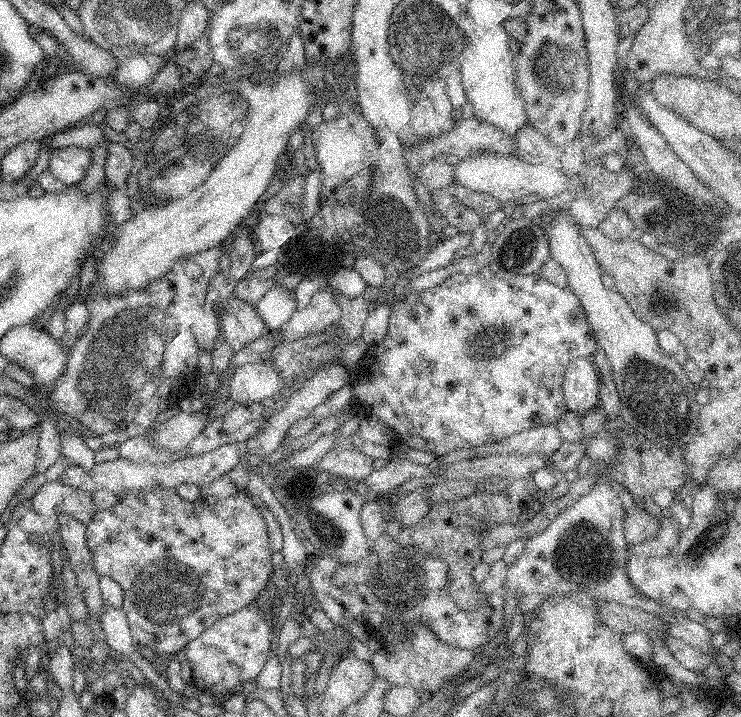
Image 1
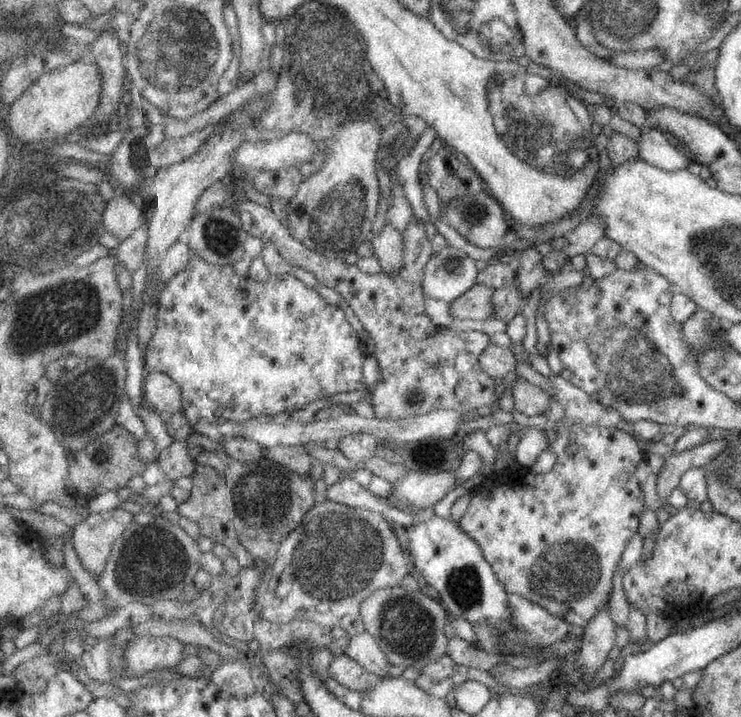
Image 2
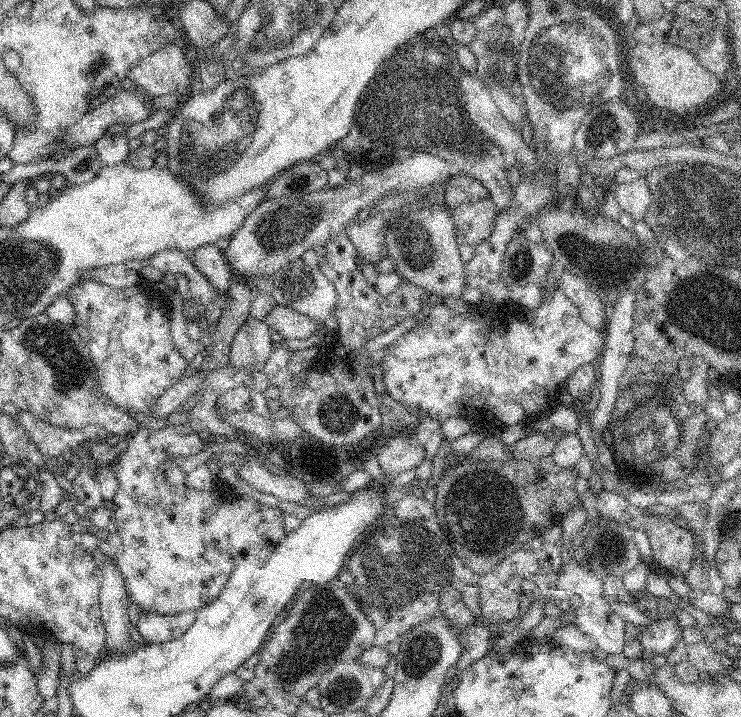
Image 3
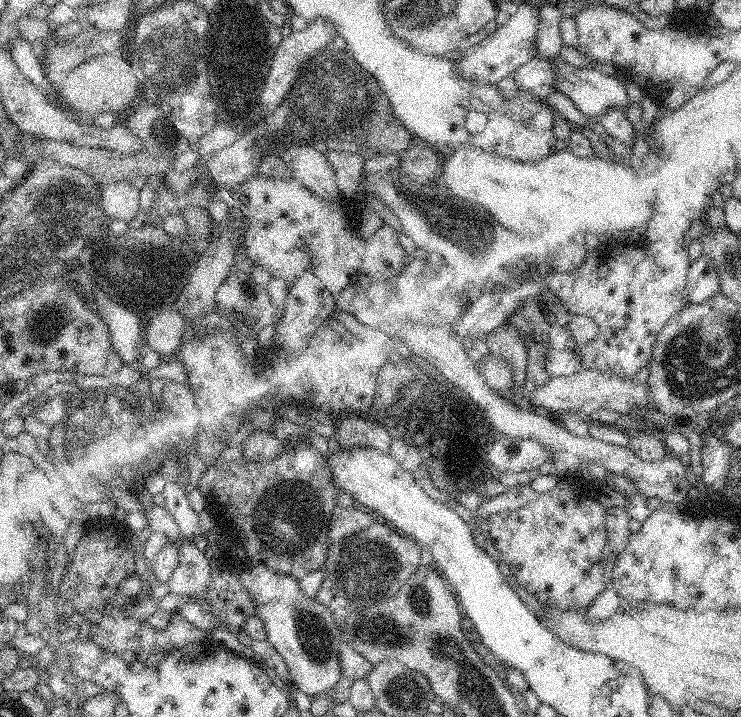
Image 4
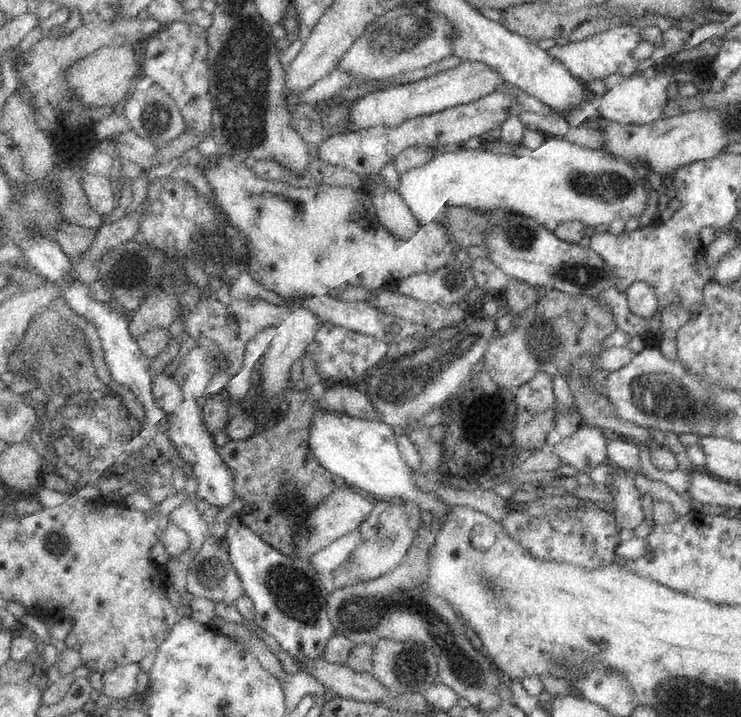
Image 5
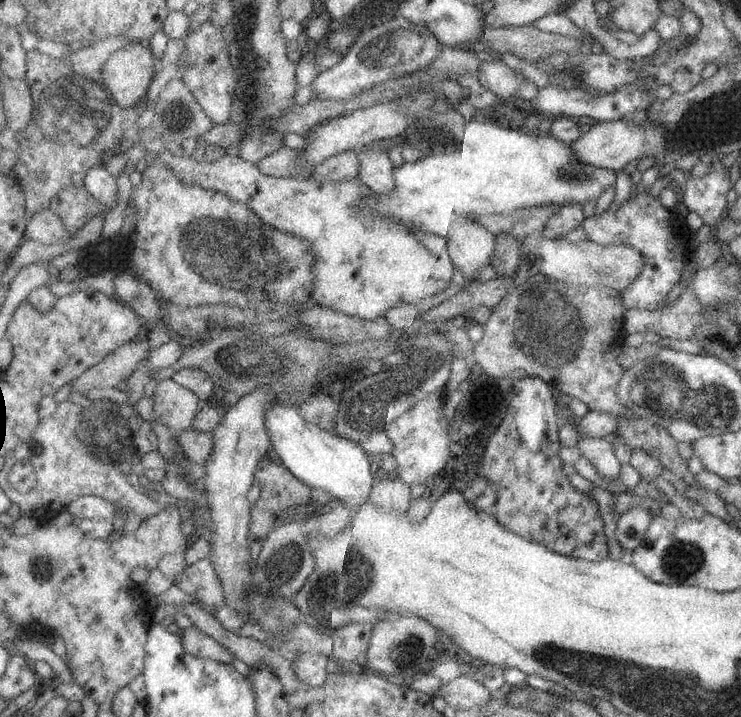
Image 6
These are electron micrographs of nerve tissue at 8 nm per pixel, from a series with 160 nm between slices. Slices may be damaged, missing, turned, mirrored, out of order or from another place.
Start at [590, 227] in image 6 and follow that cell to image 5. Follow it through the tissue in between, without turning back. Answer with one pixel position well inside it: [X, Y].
[669, 255]

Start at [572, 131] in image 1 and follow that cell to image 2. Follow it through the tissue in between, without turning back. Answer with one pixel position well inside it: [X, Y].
[179, 48]

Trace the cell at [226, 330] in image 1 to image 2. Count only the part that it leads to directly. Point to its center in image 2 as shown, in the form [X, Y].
[478, 303]

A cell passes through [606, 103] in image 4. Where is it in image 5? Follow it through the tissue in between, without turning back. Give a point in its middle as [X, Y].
[522, 63]

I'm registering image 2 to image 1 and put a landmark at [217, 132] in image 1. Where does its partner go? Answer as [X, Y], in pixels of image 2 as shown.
[528, 127]

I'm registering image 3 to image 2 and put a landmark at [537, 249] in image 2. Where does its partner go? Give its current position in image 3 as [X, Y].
[213, 264]

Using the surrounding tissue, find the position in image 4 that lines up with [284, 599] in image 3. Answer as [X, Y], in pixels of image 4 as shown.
[458, 606]

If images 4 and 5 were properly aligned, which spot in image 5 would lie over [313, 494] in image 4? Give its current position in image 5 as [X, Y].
[312, 478]

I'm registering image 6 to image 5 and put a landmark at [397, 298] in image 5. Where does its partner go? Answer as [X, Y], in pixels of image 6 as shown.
[380, 322]

